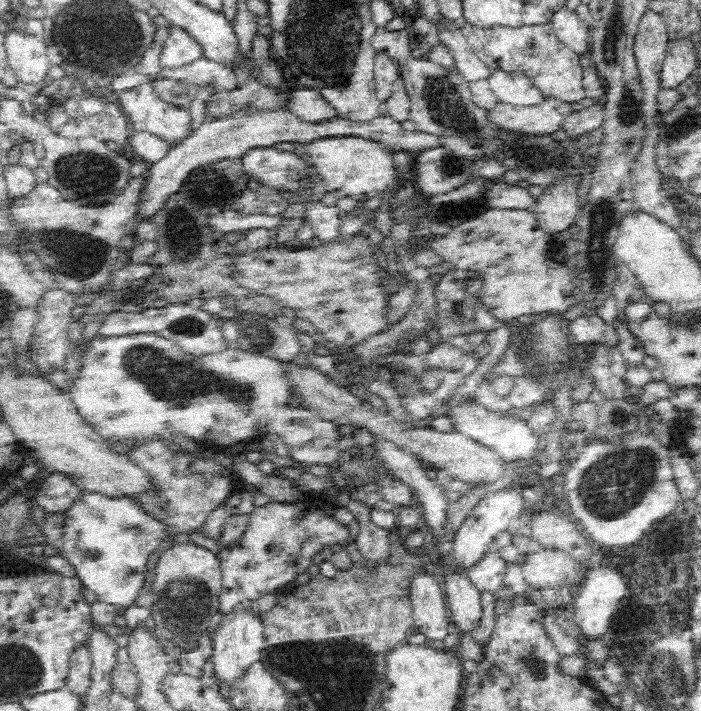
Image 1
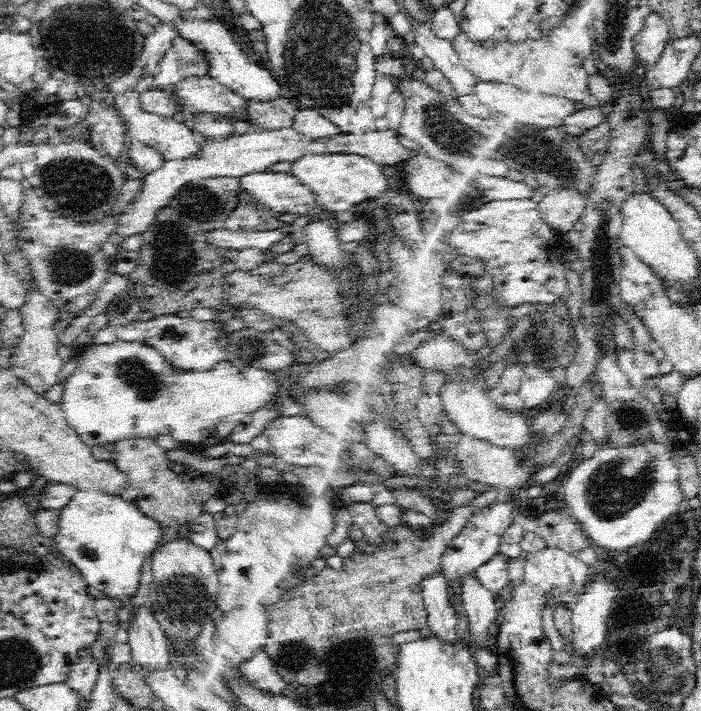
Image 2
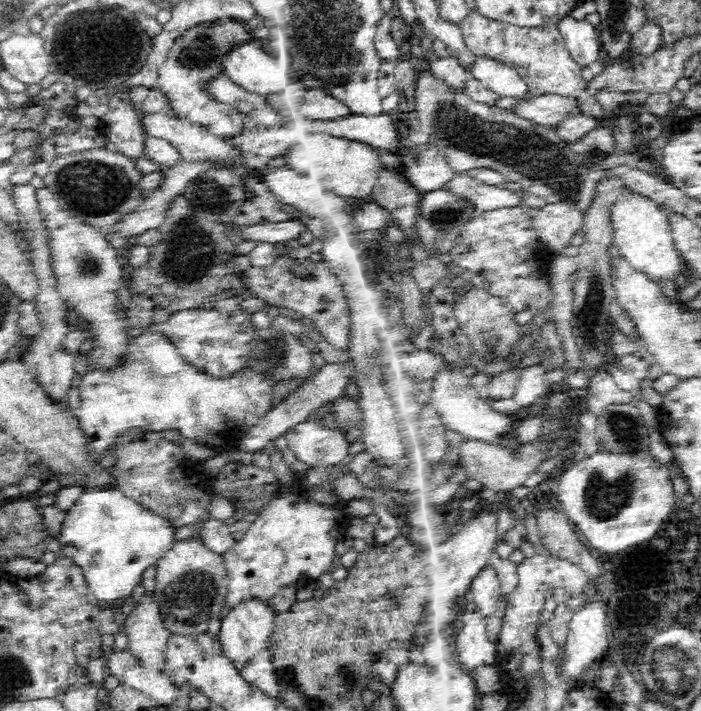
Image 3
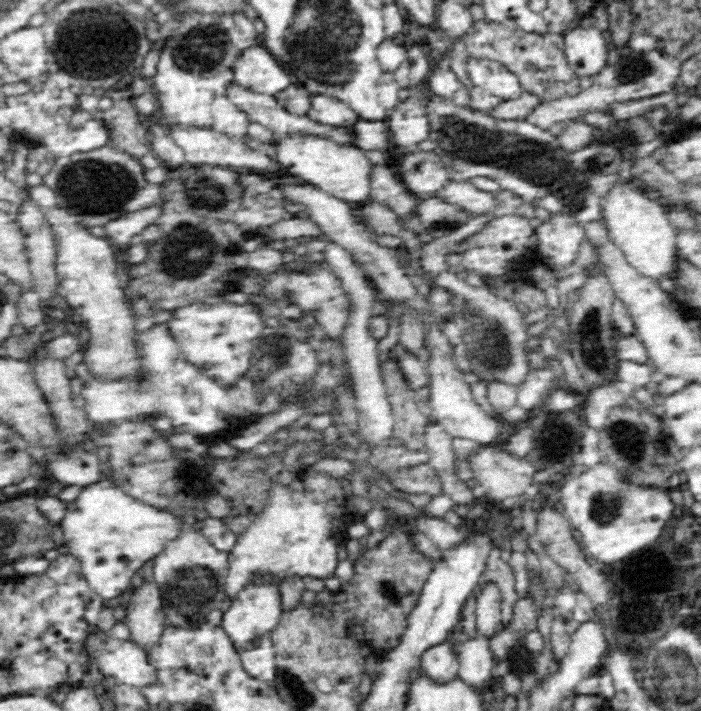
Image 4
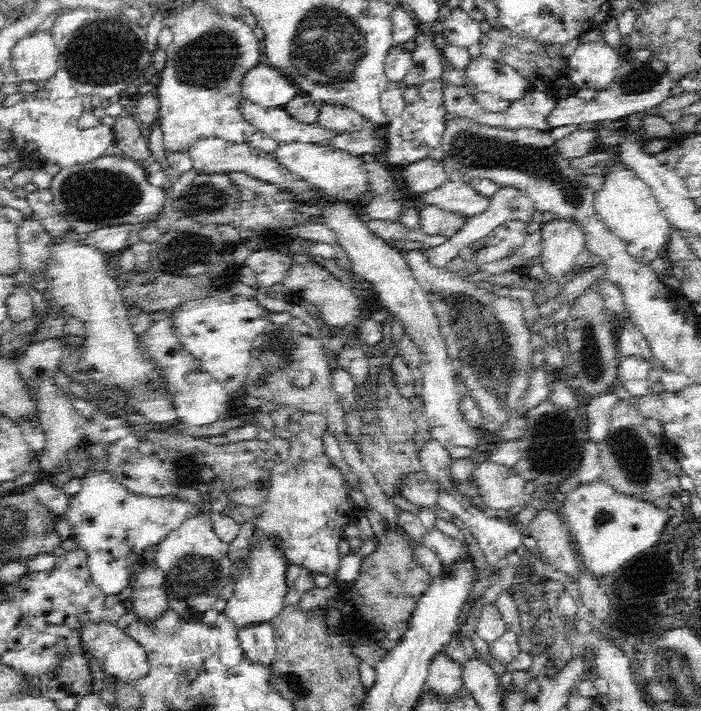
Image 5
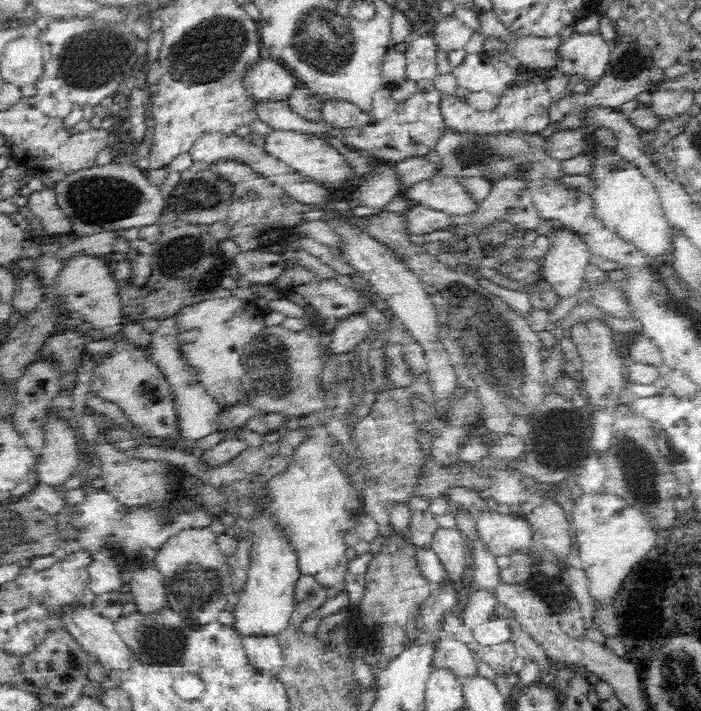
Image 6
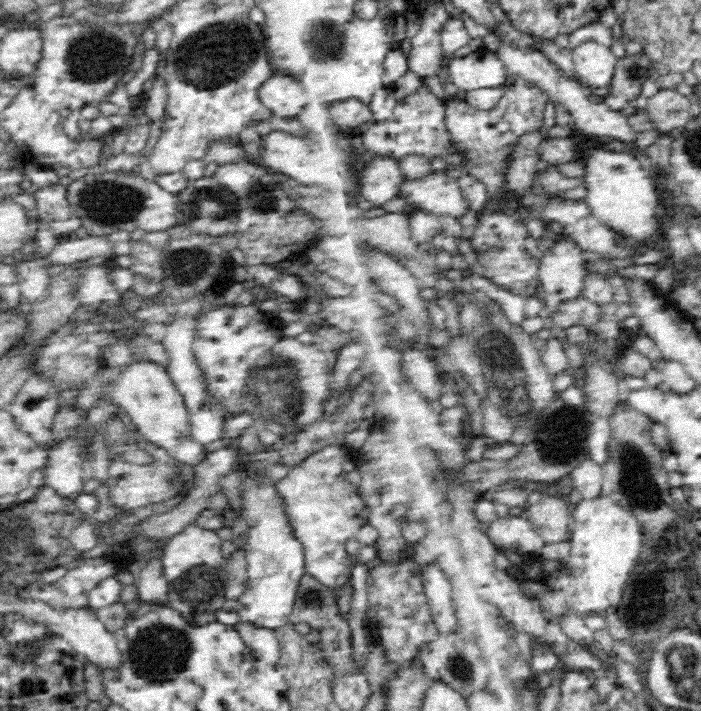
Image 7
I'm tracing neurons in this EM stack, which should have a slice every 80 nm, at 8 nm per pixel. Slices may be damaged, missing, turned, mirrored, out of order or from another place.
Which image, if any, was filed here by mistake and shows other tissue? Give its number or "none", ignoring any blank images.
none

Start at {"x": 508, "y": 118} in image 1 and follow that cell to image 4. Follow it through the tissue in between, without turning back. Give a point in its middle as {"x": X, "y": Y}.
{"x": 636, "y": 76}

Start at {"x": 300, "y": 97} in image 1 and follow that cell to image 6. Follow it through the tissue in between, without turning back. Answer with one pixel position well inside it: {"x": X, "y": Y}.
{"x": 341, "y": 114}

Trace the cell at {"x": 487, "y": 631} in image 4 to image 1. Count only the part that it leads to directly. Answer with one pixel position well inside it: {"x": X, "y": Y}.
{"x": 487, "y": 578}

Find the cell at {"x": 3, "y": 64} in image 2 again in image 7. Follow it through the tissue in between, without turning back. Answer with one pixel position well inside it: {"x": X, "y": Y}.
{"x": 19, "y": 52}

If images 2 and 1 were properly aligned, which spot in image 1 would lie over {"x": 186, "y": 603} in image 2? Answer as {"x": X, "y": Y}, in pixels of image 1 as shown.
{"x": 190, "y": 602}

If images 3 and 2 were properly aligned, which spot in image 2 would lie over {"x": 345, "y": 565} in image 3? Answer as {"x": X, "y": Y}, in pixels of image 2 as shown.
{"x": 346, "y": 553}

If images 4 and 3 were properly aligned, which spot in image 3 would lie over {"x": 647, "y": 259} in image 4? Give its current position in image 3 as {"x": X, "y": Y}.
{"x": 646, "y": 255}

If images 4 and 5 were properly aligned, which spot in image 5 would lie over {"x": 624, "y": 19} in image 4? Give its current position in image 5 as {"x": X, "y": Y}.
{"x": 630, "y": 29}

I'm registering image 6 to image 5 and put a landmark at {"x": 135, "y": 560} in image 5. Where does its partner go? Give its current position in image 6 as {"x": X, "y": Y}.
{"x": 131, "y": 564}

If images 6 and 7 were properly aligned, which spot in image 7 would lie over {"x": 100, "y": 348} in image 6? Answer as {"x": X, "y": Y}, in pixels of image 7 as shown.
{"x": 106, "y": 349}

